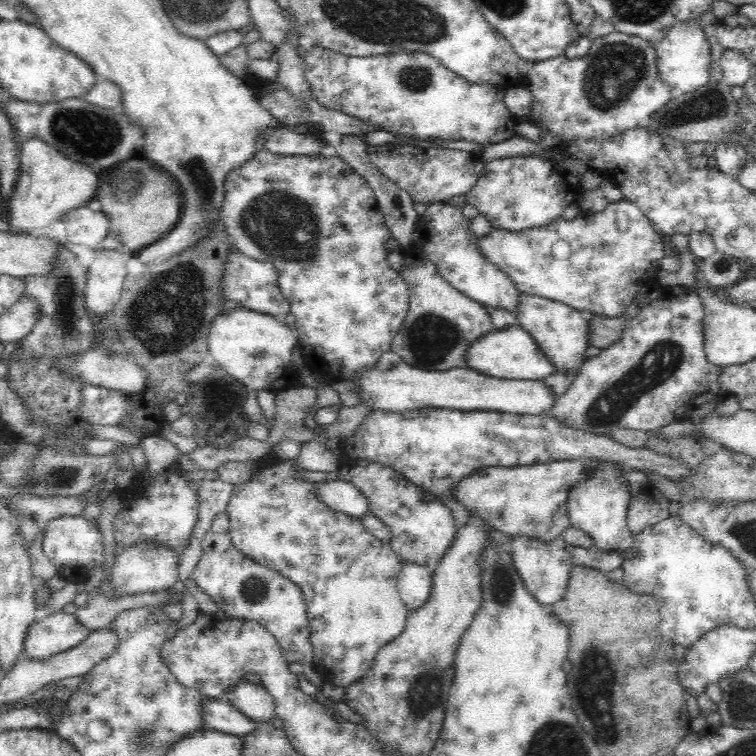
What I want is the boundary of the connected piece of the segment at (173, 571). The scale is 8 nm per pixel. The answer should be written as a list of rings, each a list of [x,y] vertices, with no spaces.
[[[152,541],[134,543],[132,546],[125,548],[124,552],[114,559],[109,572],[113,592],[119,598],[122,598],[124,596],[170,590],[175,585],[179,585],[177,579],[179,559],[178,553],[172,547]]]

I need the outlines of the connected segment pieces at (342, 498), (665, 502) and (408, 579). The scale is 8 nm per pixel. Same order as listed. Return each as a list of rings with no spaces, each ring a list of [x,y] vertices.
[[[337,478],[314,485],[318,499],[336,512],[359,519],[371,513],[368,499],[350,481]]]
[[[630,471],[625,474],[625,481],[629,486],[631,494],[628,512],[627,512],[627,525],[634,535],[640,534],[645,528],[658,524],[661,520],[666,520],[670,517],[668,507],[671,500],[664,497],[660,492],[660,489],[653,488],[651,481],[648,479],[646,473],[642,471]]]
[[[403,563],[398,575],[397,590],[409,613],[425,606],[432,592],[434,567],[424,564]]]

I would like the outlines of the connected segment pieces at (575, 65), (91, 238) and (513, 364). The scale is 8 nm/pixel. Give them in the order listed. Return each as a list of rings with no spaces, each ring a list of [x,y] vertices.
[[[615,30],[592,41],[586,56],[570,59],[565,55],[542,60],[532,64],[526,72],[528,86],[532,93],[530,121],[543,130],[549,130],[562,143],[584,140],[585,142],[610,142],[626,130],[646,127],[649,117],[663,108],[674,95],[660,77],[656,67],[656,43],[648,42],[638,36],[627,35]]]
[[[86,205],[67,212],[61,221],[64,222],[66,240],[72,244],[96,248],[108,235],[109,220],[106,215]]]
[[[508,327],[474,340],[466,350],[466,367],[500,380],[541,380],[556,373],[550,359],[538,350],[533,337],[524,327]]]

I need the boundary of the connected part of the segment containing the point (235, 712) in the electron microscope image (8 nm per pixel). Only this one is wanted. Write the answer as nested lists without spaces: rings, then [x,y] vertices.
[[[223,698],[209,699],[202,704],[204,729],[234,736],[248,736],[257,724]]]

